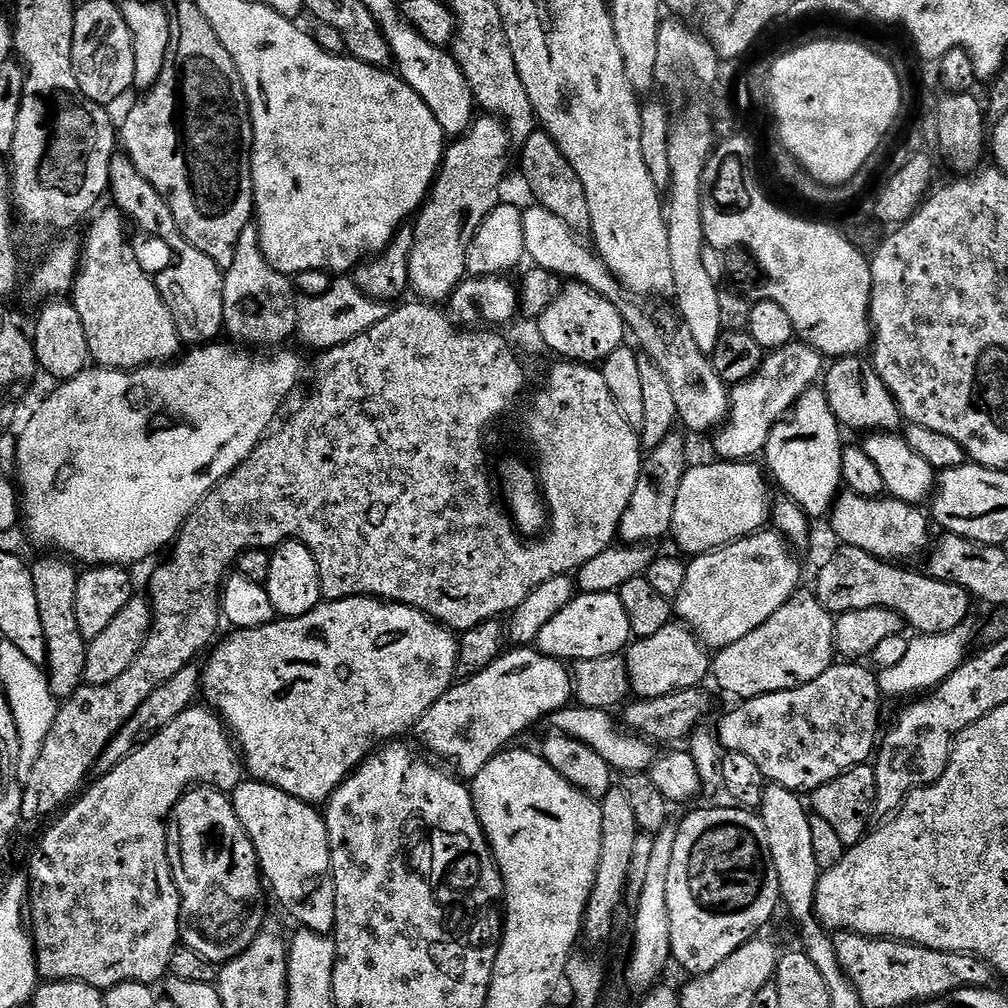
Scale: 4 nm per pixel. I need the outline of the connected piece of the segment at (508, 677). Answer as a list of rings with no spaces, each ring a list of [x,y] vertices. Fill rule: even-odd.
[[[516,646],[511,650],[505,651],[494,663],[486,666],[486,670],[453,683],[448,692],[442,694],[442,698],[438,698],[438,702],[434,702],[426,714],[422,714],[414,729],[414,736],[425,744],[423,747],[433,757],[445,756],[456,763],[455,771],[461,777],[476,777],[495,756],[499,756],[513,743],[511,740],[515,736],[522,735],[543,716],[544,719],[551,718],[558,710],[569,707],[571,700],[568,699],[574,696],[574,676],[569,669],[568,672],[564,669],[567,668],[565,661],[544,656],[532,646]]]

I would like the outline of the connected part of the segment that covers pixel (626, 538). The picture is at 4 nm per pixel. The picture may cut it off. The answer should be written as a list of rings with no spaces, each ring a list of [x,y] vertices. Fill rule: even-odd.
[[[674,431],[661,442],[657,448],[651,449],[643,457],[640,466],[638,486],[634,486],[634,495],[630,498],[630,506],[626,506],[626,514],[620,523],[619,539],[628,546],[648,546],[651,540],[667,537],[674,522],[674,501],[678,499],[678,486],[682,486],[682,478],[688,472],[688,448],[680,437],[679,431]]]

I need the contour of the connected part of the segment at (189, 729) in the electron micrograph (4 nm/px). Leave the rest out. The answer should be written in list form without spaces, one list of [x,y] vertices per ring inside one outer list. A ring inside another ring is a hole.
[[[193,706],[185,710],[182,714],[178,714],[178,718],[174,718],[174,722],[170,722],[170,726],[163,728],[163,730],[159,732],[157,736],[147,737],[147,739],[145,739],[143,743],[137,746],[125,760],[118,762],[118,766],[114,766],[114,770],[103,773],[103,775],[99,777],[100,781],[98,781],[96,785],[93,783],[91,787],[89,787],[87,791],[85,791],[83,795],[79,797],[79,799],[69,804],[67,808],[63,809],[62,815],[55,821],[57,824],[54,825],[53,828],[50,829],[44,837],[41,838],[40,845],[37,846],[36,853],[34,853],[32,856],[32,872],[30,871],[30,935],[36,946],[36,967],[38,969],[39,975],[43,977],[45,981],[51,982],[53,980],[77,980],[83,984],[89,984],[95,988],[107,990],[109,988],[113,988],[114,986],[118,986],[122,982],[134,982],[135,980],[137,980],[139,984],[155,985],[157,983],[156,980],[161,979],[160,981],[163,981],[165,977],[169,975],[170,969],[172,967],[172,955],[175,954],[178,945],[181,943],[181,939],[180,888],[176,884],[176,877],[174,875],[174,869],[172,866],[172,858],[170,855],[170,849],[168,847],[168,821],[172,819],[172,811],[174,810],[174,806],[179,802],[179,800],[182,799],[182,797],[184,797],[185,792],[197,786],[211,786],[213,788],[219,788],[225,793],[231,794],[231,792],[236,789],[239,784],[243,784],[246,779],[246,765],[242,759],[242,753],[239,747],[237,747],[237,745],[234,743],[233,737],[229,735],[228,725],[224,723],[219,713],[217,713],[211,707],[200,707],[201,706]]]

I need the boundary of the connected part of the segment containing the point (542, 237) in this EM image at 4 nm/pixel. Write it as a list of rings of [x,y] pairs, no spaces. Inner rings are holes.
[[[539,206],[523,209],[524,221],[522,234],[524,235],[524,251],[527,259],[537,268],[544,268],[553,272],[558,278],[568,282],[585,284],[590,290],[598,290],[607,300],[619,301],[622,295],[620,281],[617,280],[604,260],[591,247],[583,244],[581,237],[565,220],[558,218],[558,214],[550,214],[550,210]]]

